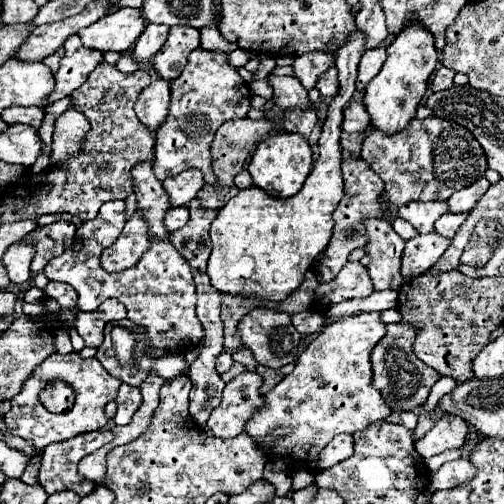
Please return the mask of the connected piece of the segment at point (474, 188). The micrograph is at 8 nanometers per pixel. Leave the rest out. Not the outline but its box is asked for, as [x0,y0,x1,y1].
[448,178,490,212]

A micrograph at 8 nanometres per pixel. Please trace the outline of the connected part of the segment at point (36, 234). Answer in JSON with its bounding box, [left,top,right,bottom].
[24,222,76,274]

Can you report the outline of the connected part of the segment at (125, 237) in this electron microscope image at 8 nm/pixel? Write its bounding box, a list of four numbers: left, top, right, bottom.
[102,212,148,272]

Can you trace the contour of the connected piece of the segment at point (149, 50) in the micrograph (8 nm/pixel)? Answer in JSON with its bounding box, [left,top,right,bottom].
[132,24,168,62]

